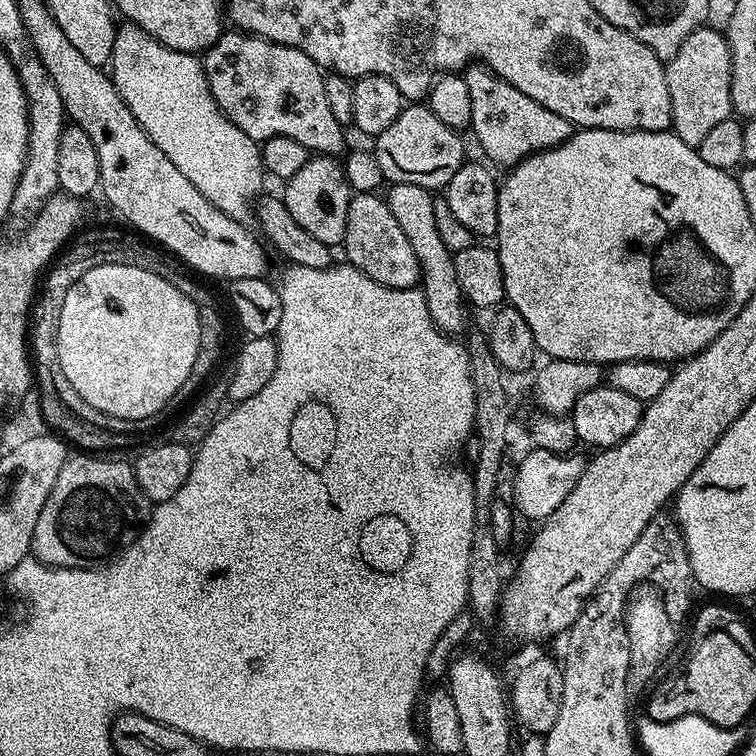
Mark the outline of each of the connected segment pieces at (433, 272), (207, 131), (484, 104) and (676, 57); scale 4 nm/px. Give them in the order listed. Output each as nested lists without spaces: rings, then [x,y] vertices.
[[[414,182],[389,183],[387,187],[386,203],[390,214],[394,214],[398,226],[402,226],[402,234],[406,234],[411,248],[414,249],[414,258],[418,258],[420,267],[418,287],[426,298],[426,310],[430,310],[430,318],[439,332],[463,333],[470,324],[467,314],[464,313],[466,301],[454,271],[454,254],[446,246],[446,242],[442,242],[442,237],[438,235],[438,226],[434,222],[434,202],[437,197],[433,189],[414,186]]]
[[[124,22],[117,27],[116,37],[110,44],[110,75],[122,102],[130,106],[130,114],[138,118],[154,146],[158,146],[158,150],[162,150],[162,154],[166,154],[166,158],[170,158],[170,162],[174,162],[174,166],[178,166],[178,170],[182,170],[182,174],[186,174],[186,178],[190,178],[190,182],[194,182],[218,210],[243,221],[247,212],[249,215],[250,205],[261,195],[263,186],[265,171],[260,144],[252,140],[250,134],[242,134],[242,130],[238,130],[238,126],[234,126],[216,105],[206,82],[203,59],[190,52],[170,50],[170,46],[158,42],[137,24]]]
[[[472,66],[463,73],[466,90],[470,90],[470,132],[476,135],[480,148],[493,160],[491,163],[515,166],[527,156],[544,152],[572,137],[574,126],[566,118],[546,110],[534,98],[526,98],[522,90],[510,86],[483,66]]]
[[[709,26],[694,29],[678,46],[678,54],[674,54],[666,62],[666,90],[670,90],[670,110],[672,111],[671,131],[676,133],[686,146],[699,149],[702,138],[717,122],[729,119],[733,115],[732,106],[732,51],[728,45],[728,37],[723,31],[715,32]]]

